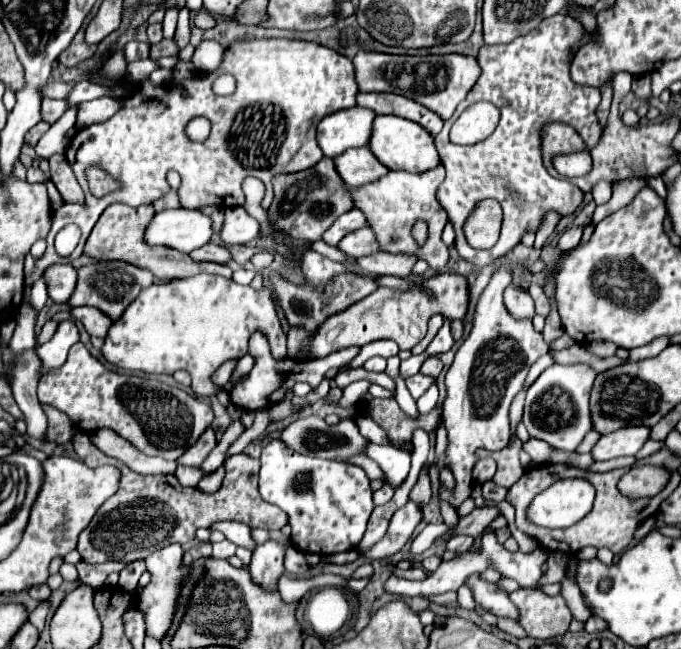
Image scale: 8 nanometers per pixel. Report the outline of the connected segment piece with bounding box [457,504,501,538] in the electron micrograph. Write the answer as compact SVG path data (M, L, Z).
M487 504L483 508L475 508L469 516L459 520L457 534L469 534L469 536L479 536L497 516L501 516L501 510L493 504Z

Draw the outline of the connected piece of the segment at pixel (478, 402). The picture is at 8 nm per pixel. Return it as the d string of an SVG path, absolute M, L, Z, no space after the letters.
M501 264L493 272L487 288L477 302L473 330L459 346L445 378L447 398L443 402L443 424L447 428L449 440L445 450L445 464L455 478L455 486L447 490L443 484L439 484L437 502L445 500L453 508L459 508L459 504L471 496L471 472L477 462L477 452L499 452L509 444L509 406L515 394L521 390L529 366L539 356L549 352L543 334L533 328L533 322L527 318L517 320L505 308L503 290L511 284L511 280L513 270L507 264Z

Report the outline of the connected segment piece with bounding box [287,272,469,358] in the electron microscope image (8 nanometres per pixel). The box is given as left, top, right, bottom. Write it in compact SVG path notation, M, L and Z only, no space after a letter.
M439 272L421 282L415 282L415 288L407 292L399 292L393 288L377 288L373 294L363 298L361 302L349 306L341 314L331 316L311 338L305 330L291 328L287 334L289 356L295 358L301 344L309 342L309 350L313 358L323 358L335 350L343 350L347 346L365 346L375 340L393 340L401 350L411 350L415 344L423 340L427 334L427 322L433 314L441 314L447 320L463 320L469 306L469 284L467 278L453 272Z

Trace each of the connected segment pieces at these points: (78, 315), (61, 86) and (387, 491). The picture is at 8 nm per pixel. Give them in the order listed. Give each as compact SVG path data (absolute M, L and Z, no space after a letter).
M87 306L71 308L71 316L85 326L85 330L89 332L89 336L105 338L105 336L107 336L107 330L109 330L109 326L111 326L111 318L107 318L107 316L105 316L103 312L99 312L97 308L87 308Z
M47 82L47 86L43 86L43 98L65 98L69 94L69 90L75 86L75 82Z
M383 484L383 488L379 488L377 492L373 492L373 500L375 500L377 506L387 504L391 498L393 498L393 488L389 484Z

